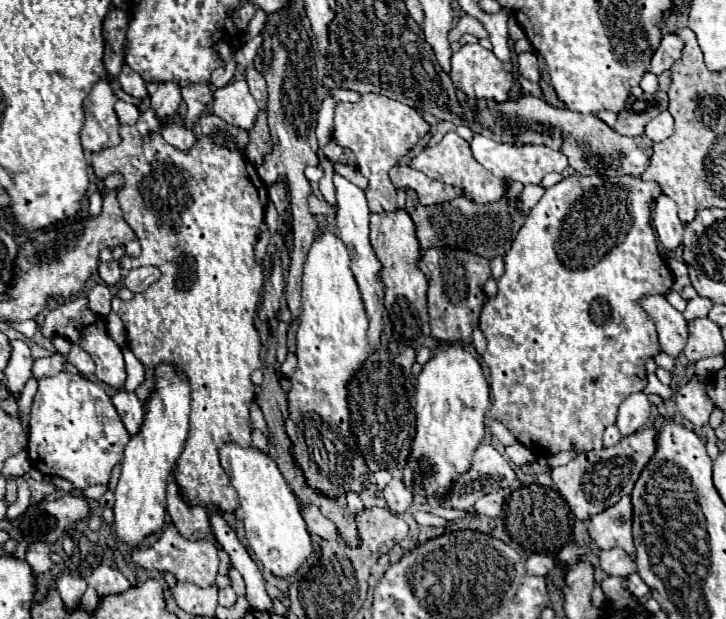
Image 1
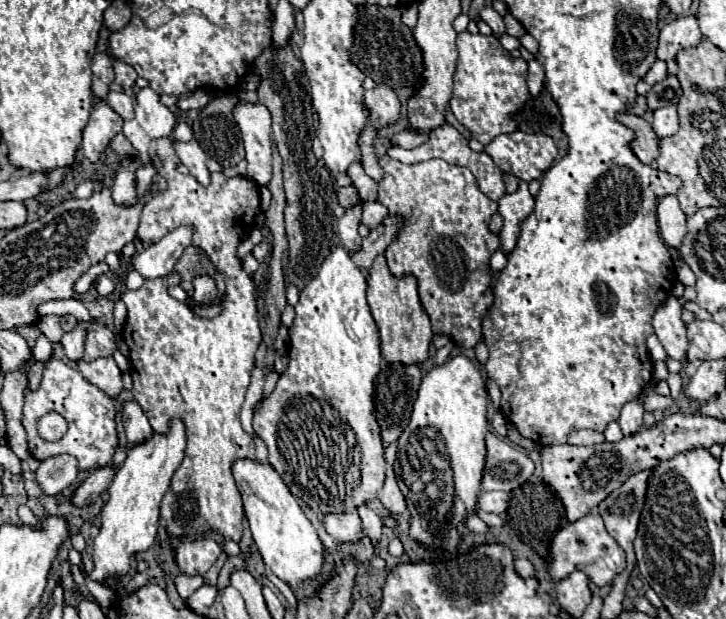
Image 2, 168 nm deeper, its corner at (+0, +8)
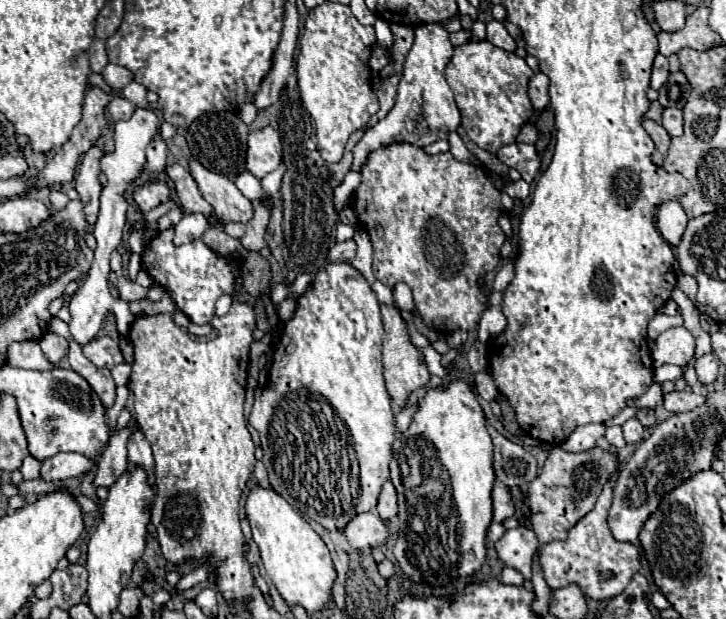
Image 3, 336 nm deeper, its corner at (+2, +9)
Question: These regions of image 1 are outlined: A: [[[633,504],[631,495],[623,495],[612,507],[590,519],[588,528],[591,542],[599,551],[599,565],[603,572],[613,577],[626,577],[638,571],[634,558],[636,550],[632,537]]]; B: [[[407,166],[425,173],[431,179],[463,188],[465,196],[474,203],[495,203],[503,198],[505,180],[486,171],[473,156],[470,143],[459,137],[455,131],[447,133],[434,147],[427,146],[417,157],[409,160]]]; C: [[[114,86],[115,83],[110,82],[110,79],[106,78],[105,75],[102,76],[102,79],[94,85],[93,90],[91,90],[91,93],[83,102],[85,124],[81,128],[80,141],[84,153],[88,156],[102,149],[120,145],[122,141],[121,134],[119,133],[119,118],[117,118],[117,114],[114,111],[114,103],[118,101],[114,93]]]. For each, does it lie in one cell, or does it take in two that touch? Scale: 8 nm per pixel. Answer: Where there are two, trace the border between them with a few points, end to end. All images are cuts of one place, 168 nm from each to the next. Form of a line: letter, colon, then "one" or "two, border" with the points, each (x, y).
A: two, border (600, 550), (602, 548), (618, 546), (633, 558)
B: one
C: one

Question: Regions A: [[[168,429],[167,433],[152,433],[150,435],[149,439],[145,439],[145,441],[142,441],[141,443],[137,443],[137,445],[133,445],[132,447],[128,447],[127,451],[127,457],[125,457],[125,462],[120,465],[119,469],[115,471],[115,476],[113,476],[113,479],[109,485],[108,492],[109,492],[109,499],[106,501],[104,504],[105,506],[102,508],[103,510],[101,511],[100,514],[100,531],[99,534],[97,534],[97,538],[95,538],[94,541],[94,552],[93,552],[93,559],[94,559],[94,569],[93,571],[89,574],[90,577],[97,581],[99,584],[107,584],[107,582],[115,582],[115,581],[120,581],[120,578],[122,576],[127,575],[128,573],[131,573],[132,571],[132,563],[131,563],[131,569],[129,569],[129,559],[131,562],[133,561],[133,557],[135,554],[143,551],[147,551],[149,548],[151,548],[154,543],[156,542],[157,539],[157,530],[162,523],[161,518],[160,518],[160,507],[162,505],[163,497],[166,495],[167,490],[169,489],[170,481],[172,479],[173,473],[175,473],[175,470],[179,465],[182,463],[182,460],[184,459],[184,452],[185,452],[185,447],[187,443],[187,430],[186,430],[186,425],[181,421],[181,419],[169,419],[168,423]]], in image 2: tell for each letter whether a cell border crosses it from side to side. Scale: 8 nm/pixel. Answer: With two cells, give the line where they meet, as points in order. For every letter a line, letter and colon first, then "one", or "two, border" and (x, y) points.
A: one

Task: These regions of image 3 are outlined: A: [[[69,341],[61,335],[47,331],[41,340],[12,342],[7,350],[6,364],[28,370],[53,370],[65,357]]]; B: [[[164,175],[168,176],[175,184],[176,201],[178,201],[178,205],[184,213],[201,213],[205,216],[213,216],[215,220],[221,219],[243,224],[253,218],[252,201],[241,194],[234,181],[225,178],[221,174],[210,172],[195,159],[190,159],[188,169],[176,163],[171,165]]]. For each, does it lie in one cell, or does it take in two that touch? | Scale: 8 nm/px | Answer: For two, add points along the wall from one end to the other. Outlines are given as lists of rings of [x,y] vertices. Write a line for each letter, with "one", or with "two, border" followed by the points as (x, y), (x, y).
A: two, border (38, 340), (39, 347), (44, 355), (55, 365)
B: two, border (188, 168), (200, 195), (211, 206), (213, 215)

